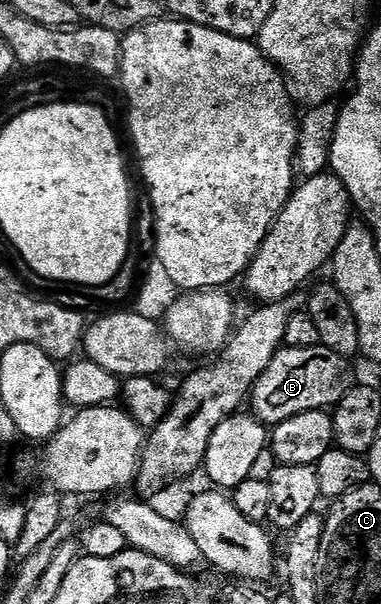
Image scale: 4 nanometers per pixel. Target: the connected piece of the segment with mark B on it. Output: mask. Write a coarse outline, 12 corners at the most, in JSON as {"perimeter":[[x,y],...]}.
{"perimeter":[[325,347],[277,351],[250,411],[275,425],[328,411],[354,386]]}

